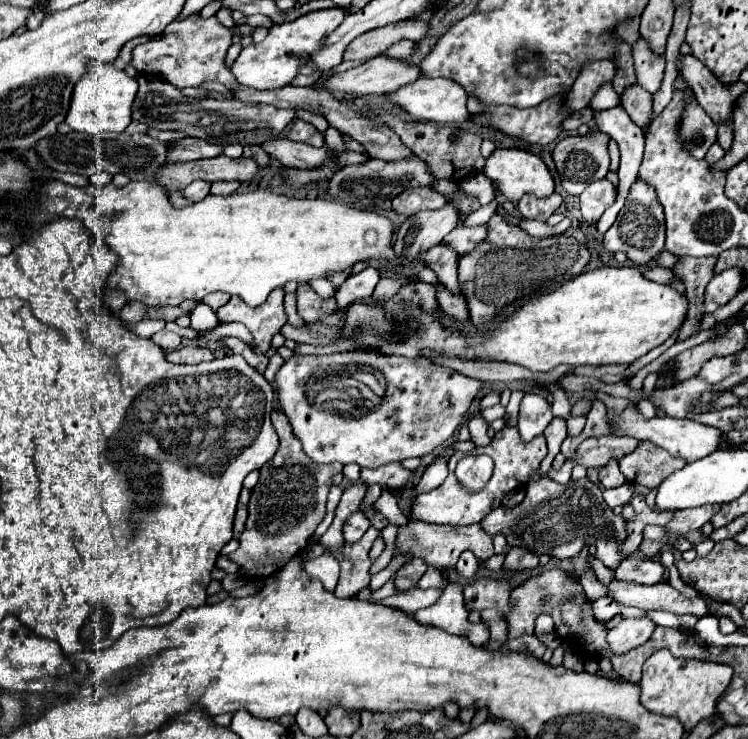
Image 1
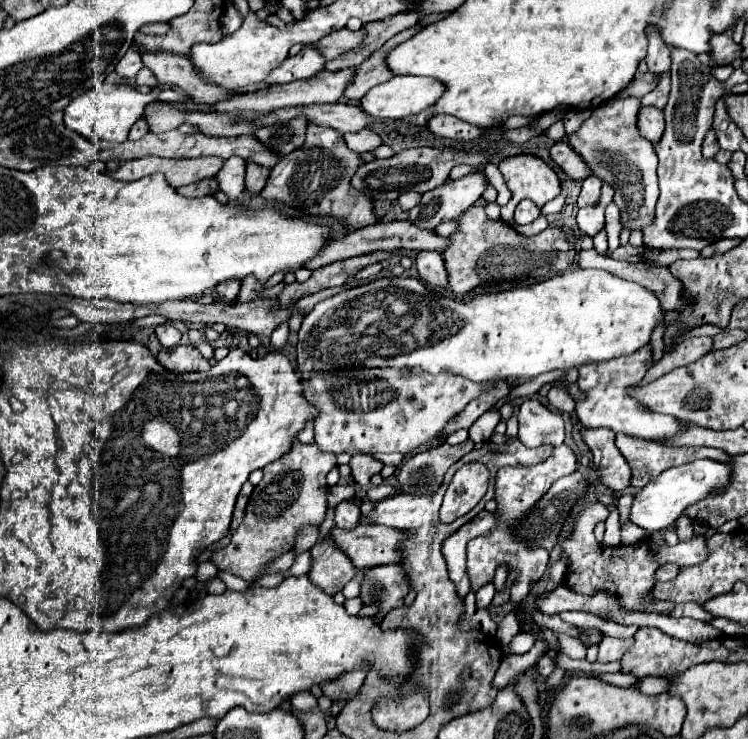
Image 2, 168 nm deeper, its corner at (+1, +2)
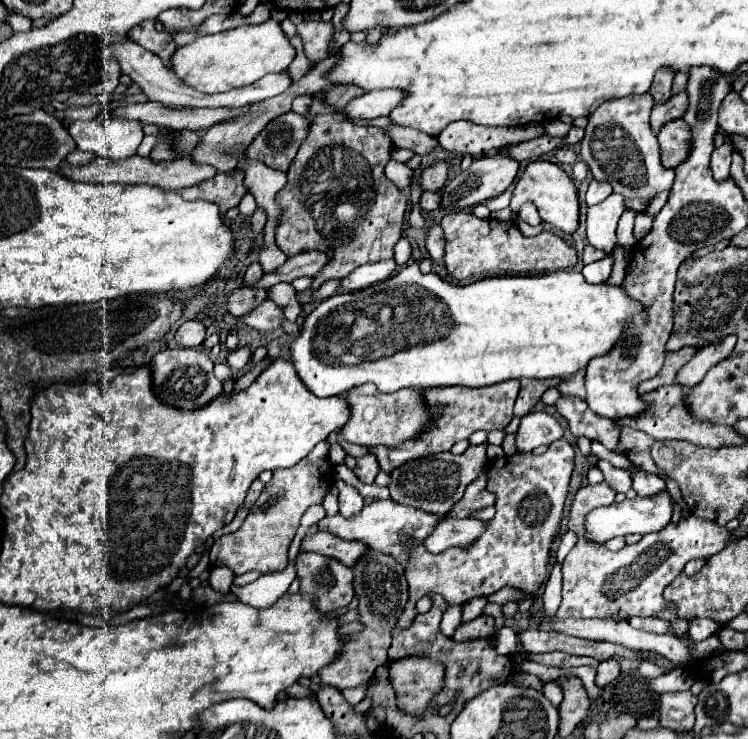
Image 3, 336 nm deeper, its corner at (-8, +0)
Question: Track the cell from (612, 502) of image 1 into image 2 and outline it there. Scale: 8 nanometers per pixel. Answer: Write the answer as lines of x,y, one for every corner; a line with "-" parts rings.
587,503
583,505
576,515
576,525
572,531
570,541
564,543
564,553
570,557
570,567
566,575
566,587
592,595
596,591
608,591
612,595
618,595
620,603
626,609
636,609
636,611
656,611
656,613
670,613
672,605
668,601
654,601
648,607
640,605
640,599
652,591
654,587
654,571
662,563
680,563
680,565
694,565
702,563
708,555
706,551
706,541
704,537
692,537
686,543
678,543
676,547
664,545
658,553
652,553
648,549
648,543
642,541
638,545
618,545
618,547
604,547
598,545
594,539
594,528
600,521
605,521
609,511
602,503

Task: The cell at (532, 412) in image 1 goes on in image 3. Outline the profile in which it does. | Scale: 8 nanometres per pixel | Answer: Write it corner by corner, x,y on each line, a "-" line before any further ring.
533,411
521,419
519,429
515,433
515,437
517,437
515,445
517,445
519,453
529,453
539,445
557,441
561,435
563,435
563,429
555,417
551,417
543,411

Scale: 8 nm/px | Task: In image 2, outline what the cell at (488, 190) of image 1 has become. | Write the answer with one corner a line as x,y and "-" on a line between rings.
480,205
464,211
464,215
460,215
458,219
458,225
460,229
450,235
452,243
444,251
444,265
448,271
450,289
456,297
464,297
466,293
488,281
508,281
518,279
520,275
560,275
572,267
576,257
576,251
562,229
548,227
534,237
524,237
506,221
490,219

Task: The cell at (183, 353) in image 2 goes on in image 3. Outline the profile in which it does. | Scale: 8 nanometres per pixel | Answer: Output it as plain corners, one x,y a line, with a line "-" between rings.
167,349
153,357
151,361
151,373
153,373
153,393
165,403
175,409
183,411
197,411
201,407
207,407
213,399
223,395
223,383
213,373
213,361
205,351
197,349

